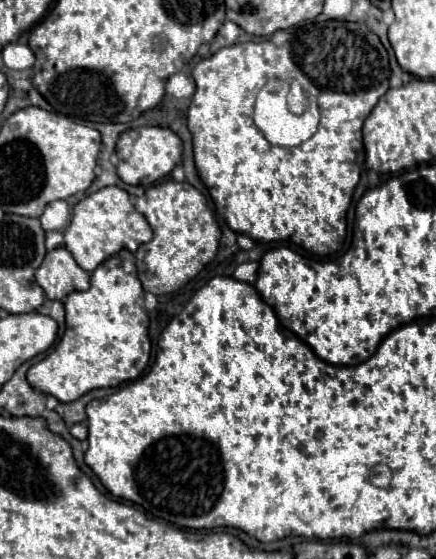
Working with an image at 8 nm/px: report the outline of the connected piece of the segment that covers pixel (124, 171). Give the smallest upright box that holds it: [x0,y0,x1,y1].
[117,127,183,185]

